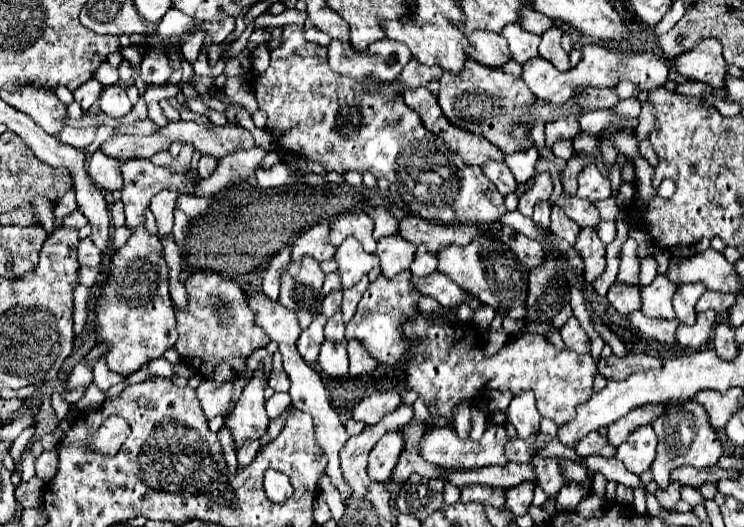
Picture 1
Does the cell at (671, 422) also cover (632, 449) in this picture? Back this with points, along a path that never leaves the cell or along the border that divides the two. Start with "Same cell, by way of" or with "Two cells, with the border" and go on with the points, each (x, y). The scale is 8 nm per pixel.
Two cells, with the border (650, 468), (653, 465), (653, 462), (655, 461), (656, 449), (658, 446), (658, 438), (652, 424)

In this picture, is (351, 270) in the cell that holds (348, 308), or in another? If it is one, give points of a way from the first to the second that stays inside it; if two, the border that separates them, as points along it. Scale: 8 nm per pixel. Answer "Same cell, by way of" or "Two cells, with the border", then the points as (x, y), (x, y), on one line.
Two cells, with the border (342, 289), (352, 288), (353, 286), (355, 286), (355, 284), (357, 284), (357, 282), (359, 282), (359, 280), (361, 280), (363, 276), (367, 275)

